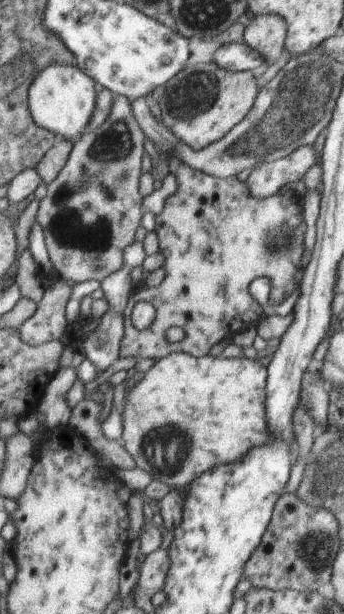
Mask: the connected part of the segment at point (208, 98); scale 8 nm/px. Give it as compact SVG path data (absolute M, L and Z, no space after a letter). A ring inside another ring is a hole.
M214 61L187 65L165 85L163 97L158 102L162 123L193 150L213 145L249 116L257 100L255 96L258 96L253 73L225 70L219 68Z

